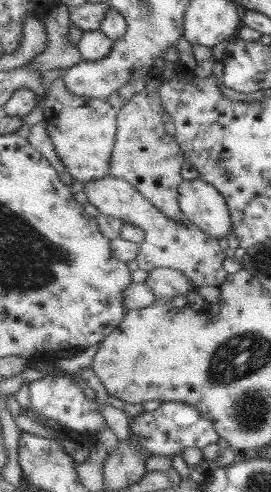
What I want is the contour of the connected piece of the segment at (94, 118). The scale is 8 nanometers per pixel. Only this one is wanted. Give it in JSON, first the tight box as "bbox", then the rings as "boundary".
{"bbox":[44,77,120,183],"boundary":[[[63,77],[52,84],[49,93],[50,96],[46,99],[44,107],[45,122],[48,124],[48,132],[53,139],[56,151],[67,167],[67,172],[84,183],[111,176],[112,157],[116,151],[117,137],[120,132],[119,109],[105,99],[75,96],[68,89]]]}

